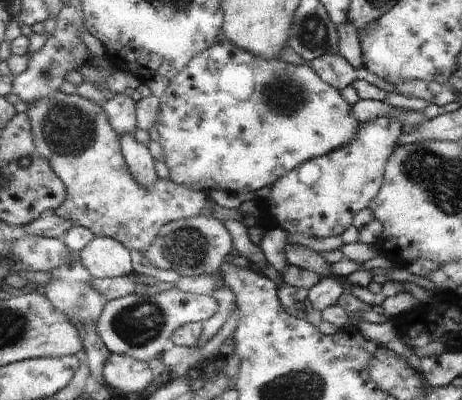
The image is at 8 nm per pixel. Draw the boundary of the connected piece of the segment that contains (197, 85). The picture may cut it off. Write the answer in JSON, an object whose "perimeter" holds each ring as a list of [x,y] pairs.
{"perimeter":[[[222,37],[214,45],[199,53],[190,60],[188,67],[184,68],[178,75],[170,80],[166,92],[160,100],[160,111],[155,128],[160,134],[159,143],[165,156],[165,174],[177,184],[193,188],[194,190],[210,191],[211,189],[221,189],[239,195],[247,192],[257,192],[266,186],[271,186],[282,176],[288,175],[294,169],[306,164],[307,161],[314,160],[320,156],[327,156],[335,149],[342,148],[343,145],[351,144],[359,136],[359,121],[355,118],[353,106],[346,103],[346,99],[340,95],[340,90],[325,82],[319,73],[310,65],[308,61],[294,65],[278,58],[263,58],[254,52],[238,47],[233,41]]]}

